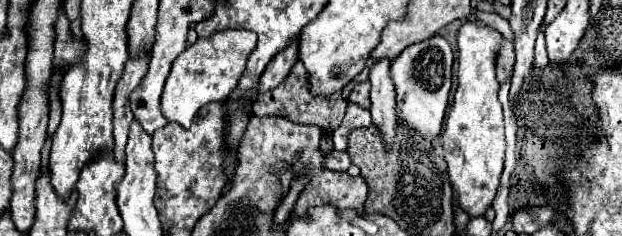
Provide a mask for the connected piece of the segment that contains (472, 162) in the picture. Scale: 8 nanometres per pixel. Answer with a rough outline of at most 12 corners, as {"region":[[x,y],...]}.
{"region":[[481,21],[457,33],[459,85],[441,145],[457,201],[479,217],[505,157],[497,55]]}

